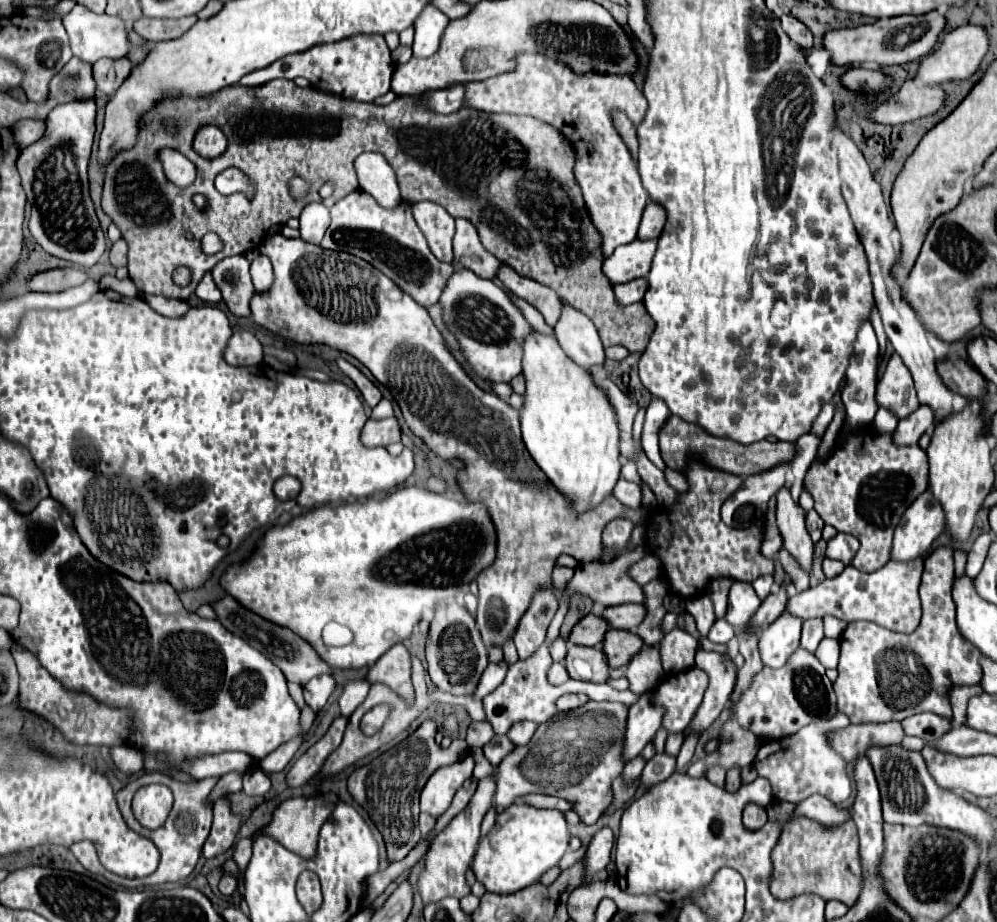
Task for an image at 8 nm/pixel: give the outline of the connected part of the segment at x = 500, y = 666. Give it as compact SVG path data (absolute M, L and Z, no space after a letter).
M505 659L499 661L499 663L489 663L489 667L485 669L485 673L483 673L483 677L479 681L479 687L477 687L473 697L475 699L483 699L487 693L491 693L505 679L507 669L509 669L509 665L507 665Z

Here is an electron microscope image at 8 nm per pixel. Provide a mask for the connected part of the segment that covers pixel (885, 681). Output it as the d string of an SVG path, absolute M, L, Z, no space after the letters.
M937 547L925 557L925 571L919 587L923 617L911 635L889 631L871 621L853 621L847 625L841 635L839 677L833 689L837 695L837 709L843 711L851 723L903 721L925 711L951 719L949 695L941 695L941 687L947 691L981 681L981 653L963 639L955 623L955 601L951 597L953 579L953 547Z

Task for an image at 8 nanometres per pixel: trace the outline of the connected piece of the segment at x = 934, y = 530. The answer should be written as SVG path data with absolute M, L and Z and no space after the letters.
M927 489L903 513L903 519L895 529L891 559L907 561L927 553L927 549L931 549L931 543L939 537L943 529L945 529L943 507Z

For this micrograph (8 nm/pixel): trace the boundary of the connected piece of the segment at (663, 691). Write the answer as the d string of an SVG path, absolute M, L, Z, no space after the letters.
M691 667L689 671L667 677L657 687L653 701L667 709L663 727L669 733L683 733L699 703L703 701L707 683L709 679L705 671L699 671L699 667Z

